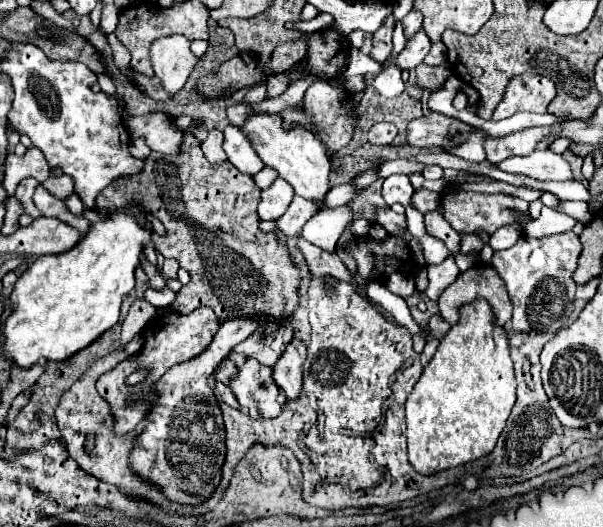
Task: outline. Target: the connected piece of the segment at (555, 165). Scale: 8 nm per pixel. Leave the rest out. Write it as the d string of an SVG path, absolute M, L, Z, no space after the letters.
M549 149L533 151L525 157L509 157L497 165L507 173L523 173L537 181L565 181L571 179L569 163L561 155L553 155Z

